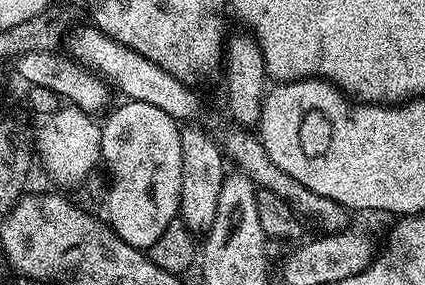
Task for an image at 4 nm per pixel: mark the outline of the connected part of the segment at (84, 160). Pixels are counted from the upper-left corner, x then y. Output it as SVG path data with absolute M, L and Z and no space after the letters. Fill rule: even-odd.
M62 106L48 116L35 133L35 151L46 173L59 185L79 186L92 174L102 160L102 126L88 112L79 107Z

